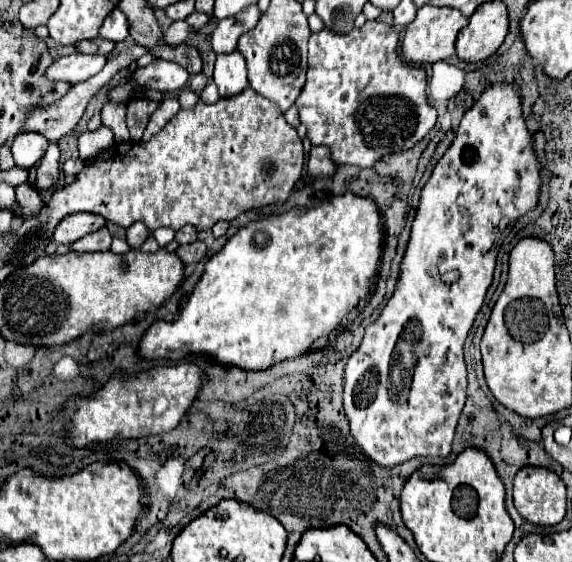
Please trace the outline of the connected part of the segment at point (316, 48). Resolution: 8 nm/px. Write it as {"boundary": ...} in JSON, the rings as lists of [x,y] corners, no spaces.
{"boundary":[[[366,21],[366,25],[362,29],[352,29],[352,33],[348,33],[348,35],[336,35],[336,33],[328,31],[326,27],[320,33],[310,35],[310,41],[308,41],[308,73],[306,73],[306,85],[304,85],[302,93],[296,99],[296,107],[300,111],[302,125],[306,125],[306,129],[308,129],[308,139],[312,141],[312,145],[324,145],[324,147],[328,147],[330,153],[332,153],[332,161],[336,161],[336,165],[372,167],[386,153],[396,153],[396,151],[412,149],[436,125],[436,109],[432,109],[428,105],[428,101],[426,101],[426,71],[420,69],[420,67],[416,67],[416,65],[412,65],[412,63],[406,63],[398,55],[398,33],[390,25],[380,23],[380,21]]]}

